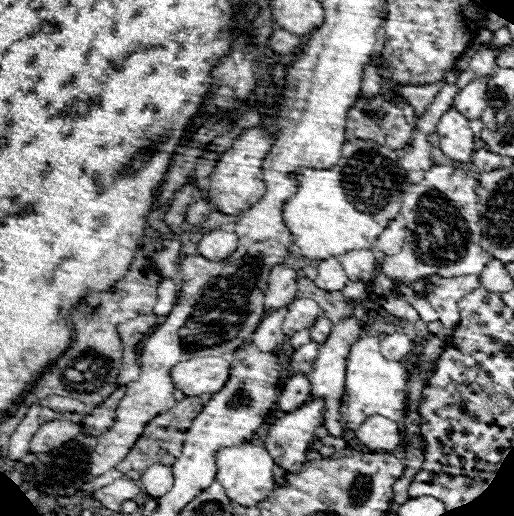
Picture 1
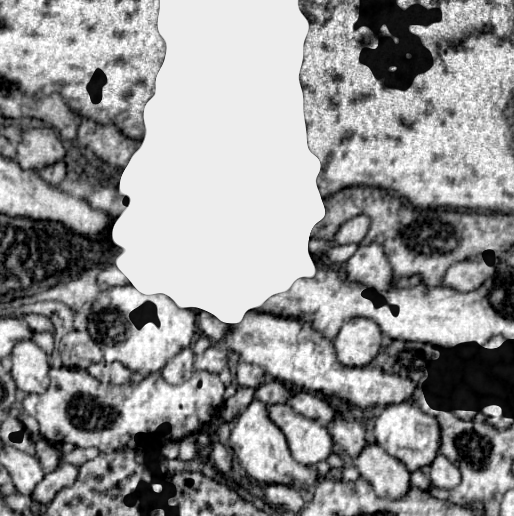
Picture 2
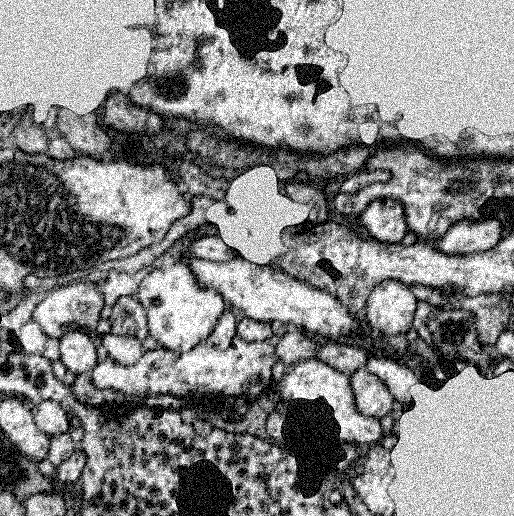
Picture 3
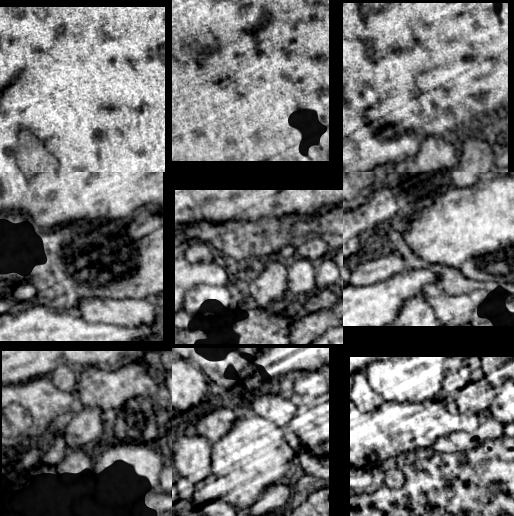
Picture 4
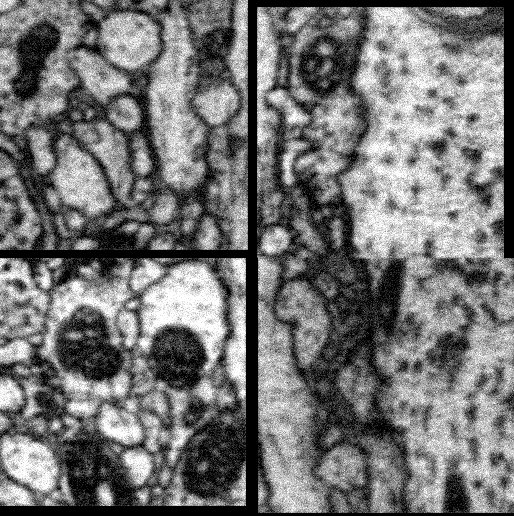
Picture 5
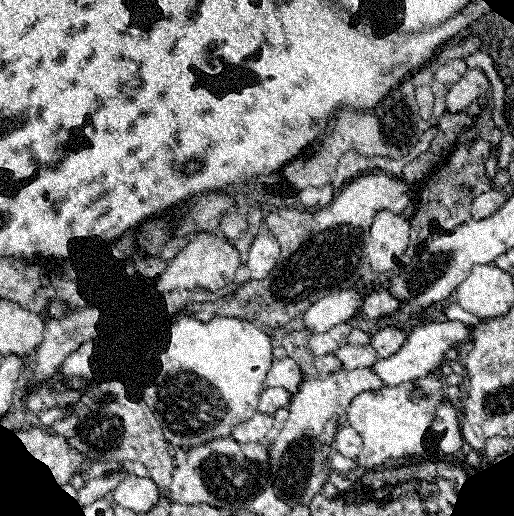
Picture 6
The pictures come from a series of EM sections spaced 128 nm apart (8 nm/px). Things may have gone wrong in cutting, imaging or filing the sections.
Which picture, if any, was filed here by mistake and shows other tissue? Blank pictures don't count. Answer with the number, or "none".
none

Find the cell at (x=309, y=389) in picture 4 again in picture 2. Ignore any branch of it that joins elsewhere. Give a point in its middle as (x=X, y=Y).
(x=214, y=360)

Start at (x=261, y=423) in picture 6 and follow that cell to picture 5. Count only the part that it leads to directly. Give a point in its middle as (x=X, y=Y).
(x=127, y=325)

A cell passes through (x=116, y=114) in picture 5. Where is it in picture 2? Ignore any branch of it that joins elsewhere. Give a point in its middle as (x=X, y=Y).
(x=347, y=435)

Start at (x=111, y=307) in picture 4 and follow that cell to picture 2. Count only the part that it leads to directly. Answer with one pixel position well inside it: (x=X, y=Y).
(x=467, y=276)

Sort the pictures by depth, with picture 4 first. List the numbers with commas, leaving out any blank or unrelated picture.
4, 3, 2, 5, 1, 6

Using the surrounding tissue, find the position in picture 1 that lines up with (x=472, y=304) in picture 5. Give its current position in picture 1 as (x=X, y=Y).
(x=100, y=79)

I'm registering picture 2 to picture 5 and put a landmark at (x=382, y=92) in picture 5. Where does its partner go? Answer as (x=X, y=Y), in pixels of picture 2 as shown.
(x=420, y=181)

